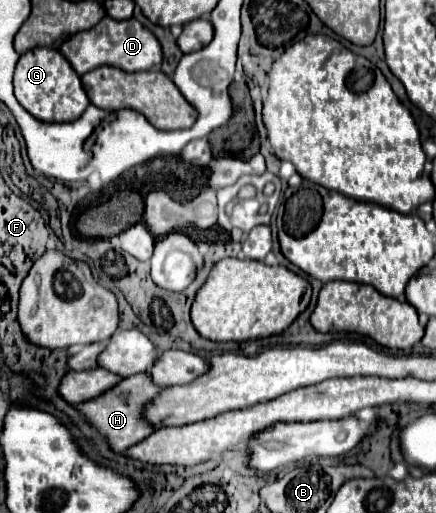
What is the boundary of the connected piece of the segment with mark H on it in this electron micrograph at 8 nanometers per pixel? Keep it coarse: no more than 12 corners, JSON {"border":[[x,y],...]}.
{"border":[[134,375],[72,405],[122,453],[152,433],[142,403],[160,393]]}

